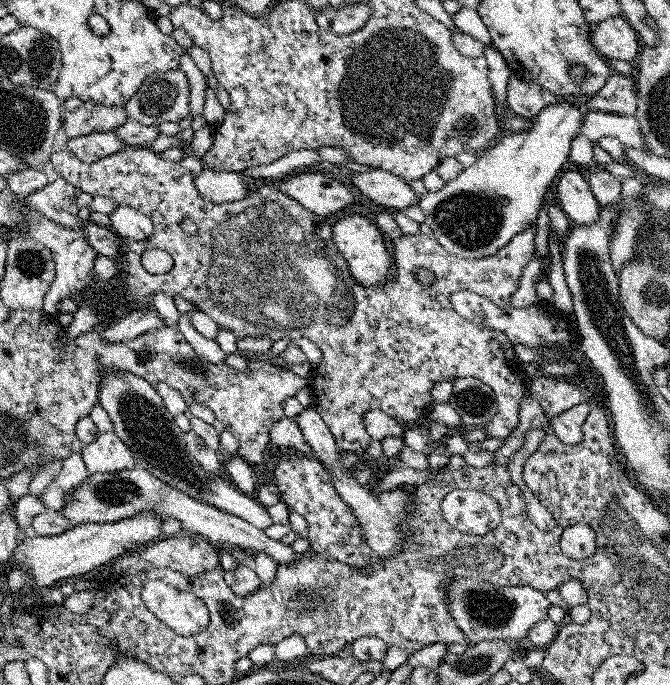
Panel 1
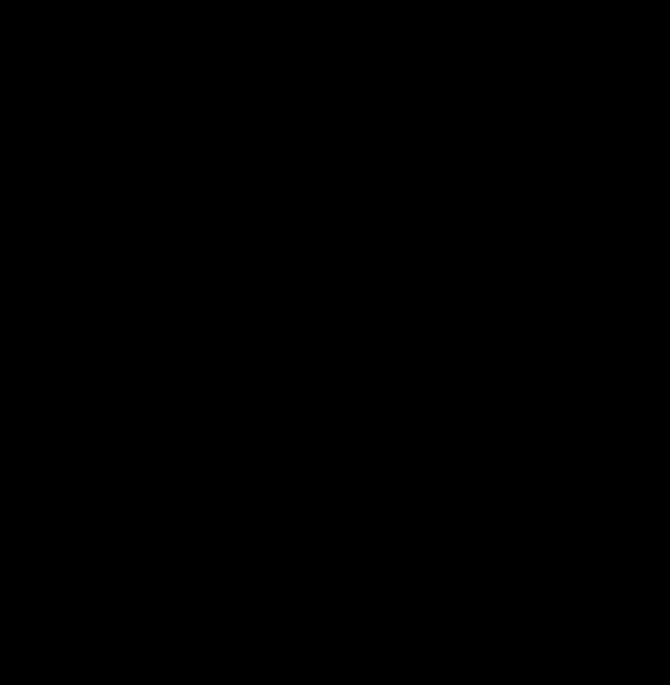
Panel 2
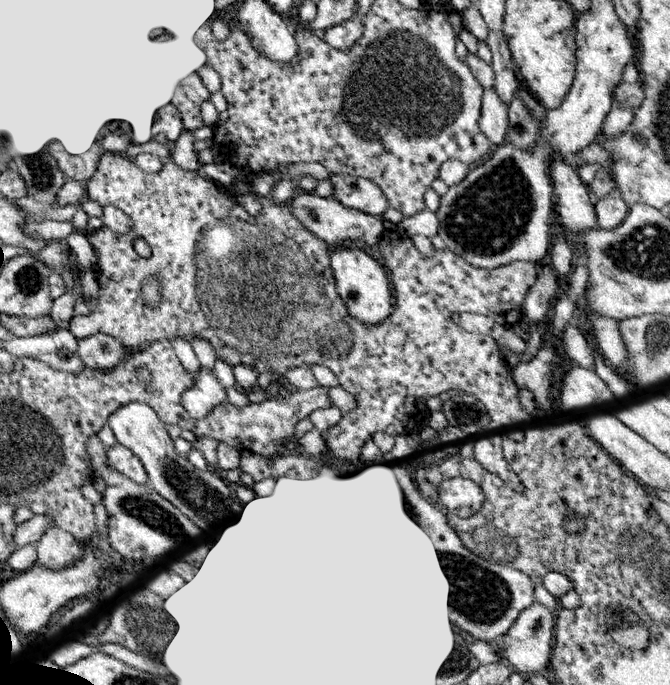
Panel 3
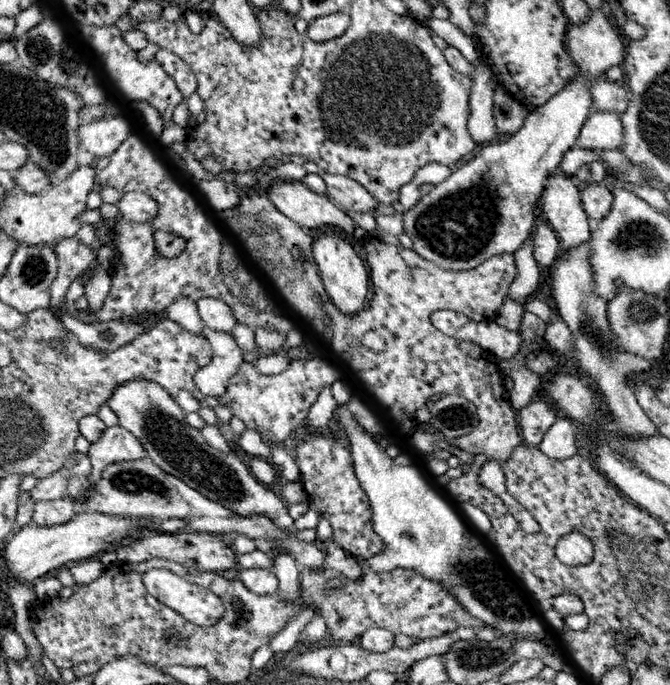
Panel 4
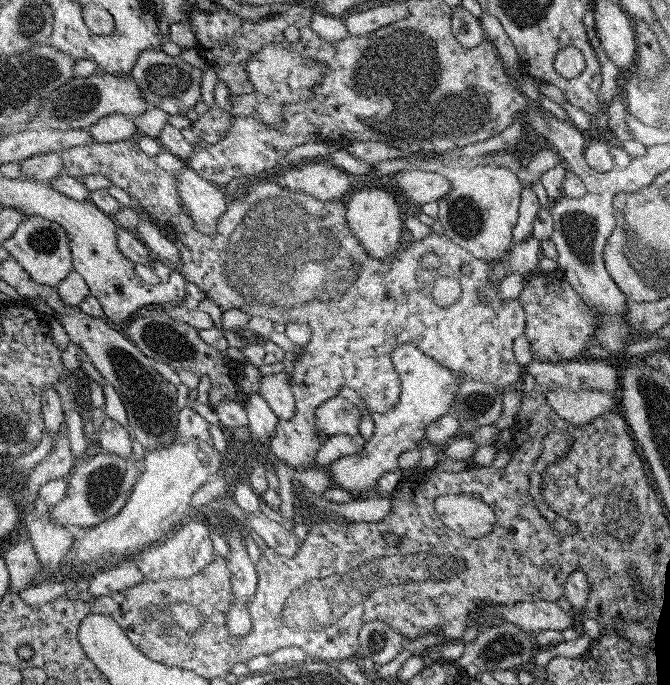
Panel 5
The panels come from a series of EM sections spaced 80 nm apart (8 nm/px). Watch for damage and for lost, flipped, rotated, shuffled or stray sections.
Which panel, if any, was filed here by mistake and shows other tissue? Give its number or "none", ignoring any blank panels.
none

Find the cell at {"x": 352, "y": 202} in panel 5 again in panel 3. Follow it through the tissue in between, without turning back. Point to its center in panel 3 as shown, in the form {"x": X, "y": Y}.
{"x": 361, "y": 281}

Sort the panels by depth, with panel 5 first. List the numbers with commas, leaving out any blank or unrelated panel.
5, 1, 4, 3

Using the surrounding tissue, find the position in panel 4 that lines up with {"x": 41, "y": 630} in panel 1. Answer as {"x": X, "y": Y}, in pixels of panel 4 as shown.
{"x": 43, "y": 614}

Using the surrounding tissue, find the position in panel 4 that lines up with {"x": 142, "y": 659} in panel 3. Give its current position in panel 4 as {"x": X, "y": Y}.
{"x": 159, "y": 668}

